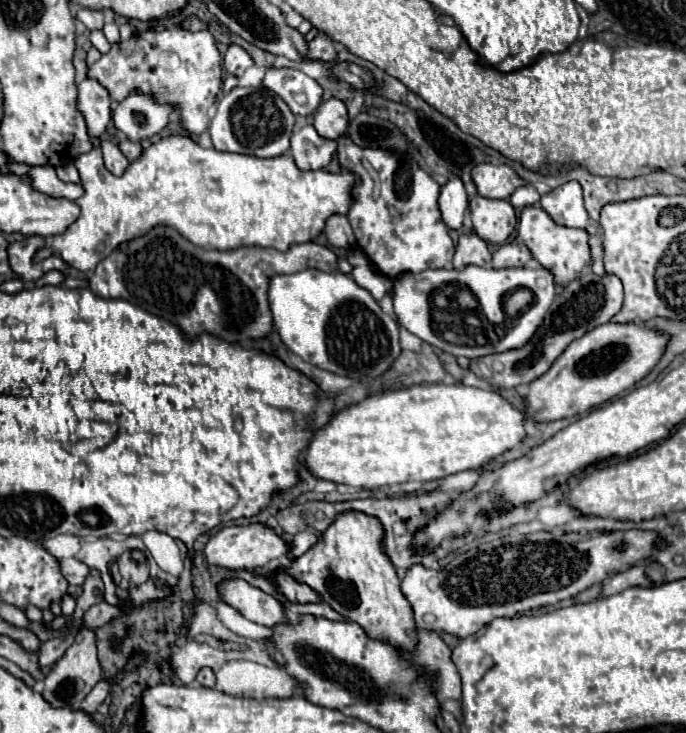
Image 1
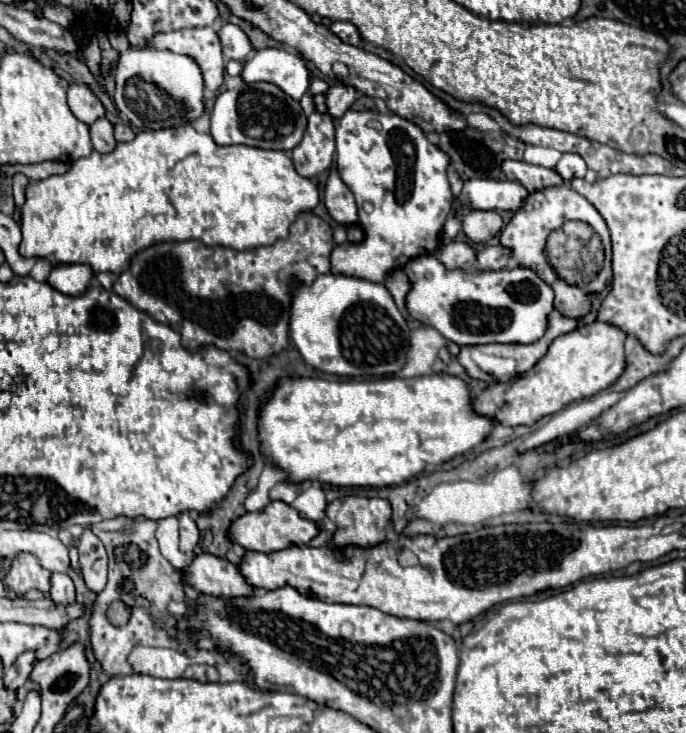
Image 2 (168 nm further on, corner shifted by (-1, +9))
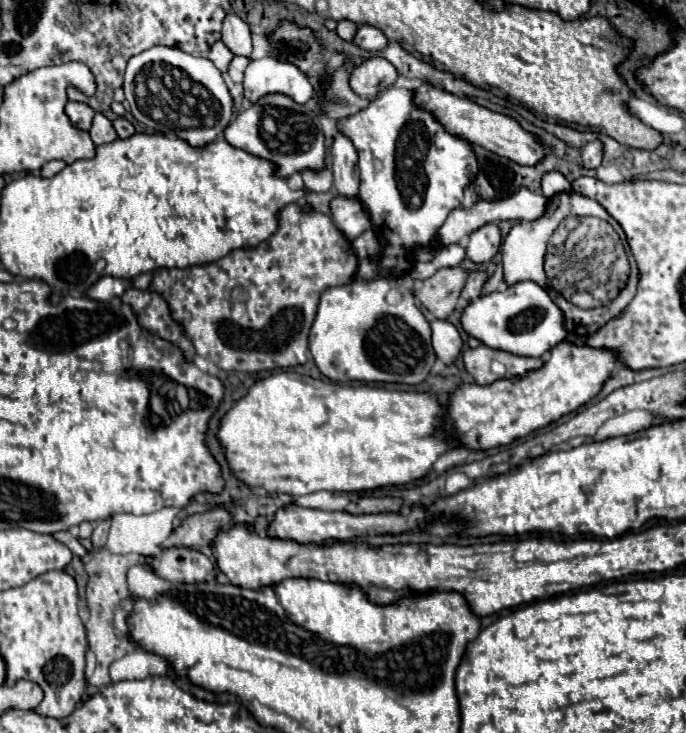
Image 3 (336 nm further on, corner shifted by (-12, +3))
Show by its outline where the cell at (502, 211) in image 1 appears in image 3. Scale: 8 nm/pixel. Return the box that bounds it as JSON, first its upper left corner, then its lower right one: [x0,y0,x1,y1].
[466,224,502,264]

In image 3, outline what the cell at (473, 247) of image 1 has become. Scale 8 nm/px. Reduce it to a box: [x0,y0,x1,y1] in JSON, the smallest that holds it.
[416,266,468,320]

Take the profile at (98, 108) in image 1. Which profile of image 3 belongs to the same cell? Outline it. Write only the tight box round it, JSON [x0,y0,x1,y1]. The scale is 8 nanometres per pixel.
[66,102,96,130]

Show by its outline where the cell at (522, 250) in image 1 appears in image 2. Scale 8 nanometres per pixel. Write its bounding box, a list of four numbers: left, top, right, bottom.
[477,246,509,270]

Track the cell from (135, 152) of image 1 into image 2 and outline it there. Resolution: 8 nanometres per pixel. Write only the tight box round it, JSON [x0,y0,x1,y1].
[113,124,135,142]

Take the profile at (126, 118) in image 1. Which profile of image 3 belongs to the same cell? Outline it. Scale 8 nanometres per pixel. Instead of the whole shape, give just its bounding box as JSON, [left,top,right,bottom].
[124,46,232,146]

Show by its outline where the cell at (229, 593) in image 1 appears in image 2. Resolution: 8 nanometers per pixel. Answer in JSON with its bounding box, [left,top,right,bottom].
[181,554,251,596]

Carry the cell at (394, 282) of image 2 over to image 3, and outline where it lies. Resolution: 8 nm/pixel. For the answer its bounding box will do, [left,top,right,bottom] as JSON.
[430,318,462,364]

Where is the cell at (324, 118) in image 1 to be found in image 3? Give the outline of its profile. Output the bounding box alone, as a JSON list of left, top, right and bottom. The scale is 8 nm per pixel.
[350,58,398,98]

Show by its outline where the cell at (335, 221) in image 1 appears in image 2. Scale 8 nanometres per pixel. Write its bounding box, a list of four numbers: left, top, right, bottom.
[325,168,357,226]

